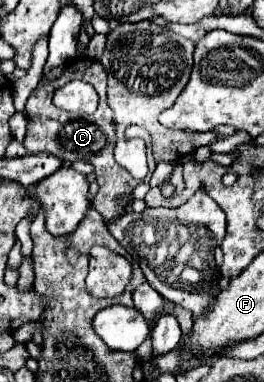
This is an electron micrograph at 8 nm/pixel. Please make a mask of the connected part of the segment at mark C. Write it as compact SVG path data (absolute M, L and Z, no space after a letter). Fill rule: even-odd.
M73 59L71 63L67 63L65 71L51 81L41 81L33 93L29 95L25 113L33 119L33 123L27 127L27 135L25 135L25 147L29 153L51 153L55 157L59 157L61 161L77 161L83 159L87 163L91 163L95 167L97 173L97 183L99 183L99 191L93 199L93 207L103 215L103 219L109 223L121 215L125 215L131 209L133 199L125 199L125 195L131 195L133 189L145 181L141 179L133 179L119 163L115 163L113 159L113 149L115 149L115 121L113 121L113 111L107 103L107 95L105 95L105 87L107 87L107 73L103 69L103 65L95 59ZM73 79L83 79L89 81L97 93L99 93L99 107L95 111L95 115L89 117L77 117L71 115L59 107L53 105L53 83L55 81L73 81Z

